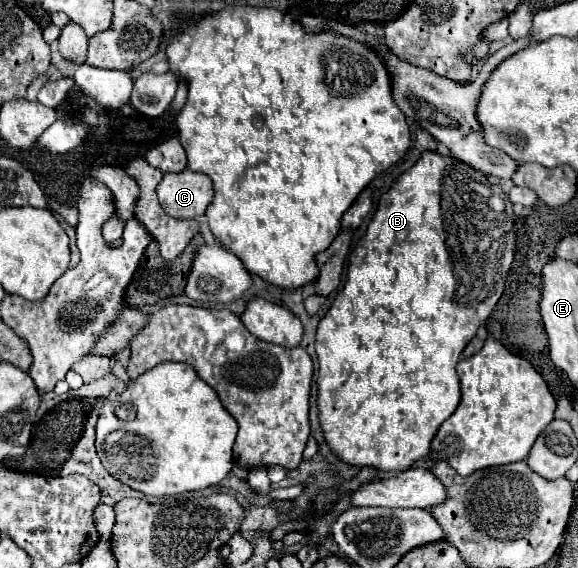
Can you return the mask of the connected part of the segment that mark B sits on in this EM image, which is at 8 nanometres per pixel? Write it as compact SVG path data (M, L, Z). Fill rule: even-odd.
M422 152L420 160L408 168L404 174L400 174L388 192L384 192L378 200L378 210L366 228L364 236L358 240L354 248L354 256L348 260L348 272L344 288L338 292L336 300L332 302L330 310L318 324L316 334L316 354L320 362L318 370L318 408L320 408L320 424L326 436L326 442L330 448L344 460L354 466L376 466L384 472L400 472L414 464L414 460L426 458L430 452L430 440L440 428L440 424L456 410L460 402L460 384L456 376L456 364L460 360L462 350L466 344L476 336L478 326L492 314L496 308L496 302L500 300L504 292L504 284L508 278L508 272L514 262L514 250L516 250L516 230L514 230L514 210L508 196L502 192L500 186L492 184L488 178L478 180L472 176L472 168L468 164L456 162L452 156L442 156L438 152ZM470 182L476 182L480 194L470 188Z

